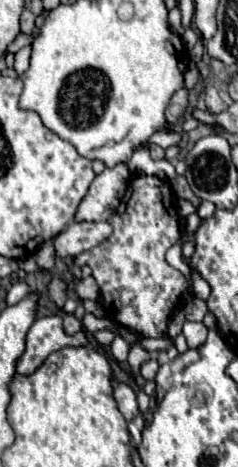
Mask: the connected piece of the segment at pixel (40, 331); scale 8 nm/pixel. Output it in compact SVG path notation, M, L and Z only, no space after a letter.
M58 314L38 318L26 334L26 350L16 362L18 374L32 374L52 352L64 346L84 346L86 334L78 332L76 336L66 336L63 317Z

